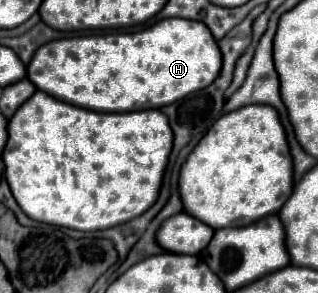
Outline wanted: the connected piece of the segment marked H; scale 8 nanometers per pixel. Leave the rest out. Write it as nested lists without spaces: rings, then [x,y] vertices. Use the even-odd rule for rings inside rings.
[[[163,19],[153,27],[113,27],[113,29],[87,29],[83,35],[65,37],[41,45],[27,63],[27,79],[39,89],[71,105],[87,107],[93,111],[141,111],[161,109],[185,95],[211,85],[221,71],[221,51],[209,29],[197,21]]]

